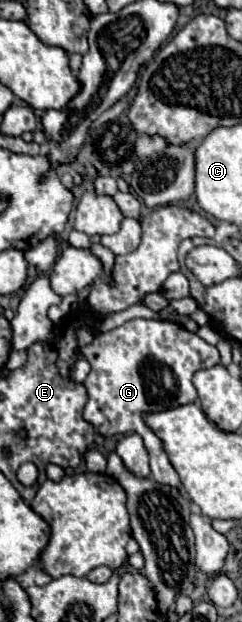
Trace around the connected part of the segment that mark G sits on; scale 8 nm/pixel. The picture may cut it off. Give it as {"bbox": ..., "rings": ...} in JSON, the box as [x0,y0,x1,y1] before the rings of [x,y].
{"bbox":[77,319,219,493],"rings":[[[131,319],[125,325],[97,333],[93,341],[79,347],[77,353],[89,361],[91,373],[83,381],[89,401],[83,409],[83,419],[103,437],[139,433],[151,457],[151,477],[183,493],[179,475],[171,467],[159,437],[141,419],[147,411],[165,411],[197,401],[197,391],[191,377],[199,369],[219,363],[219,351],[205,343],[197,333],[187,331],[181,323],[161,319]]]}

